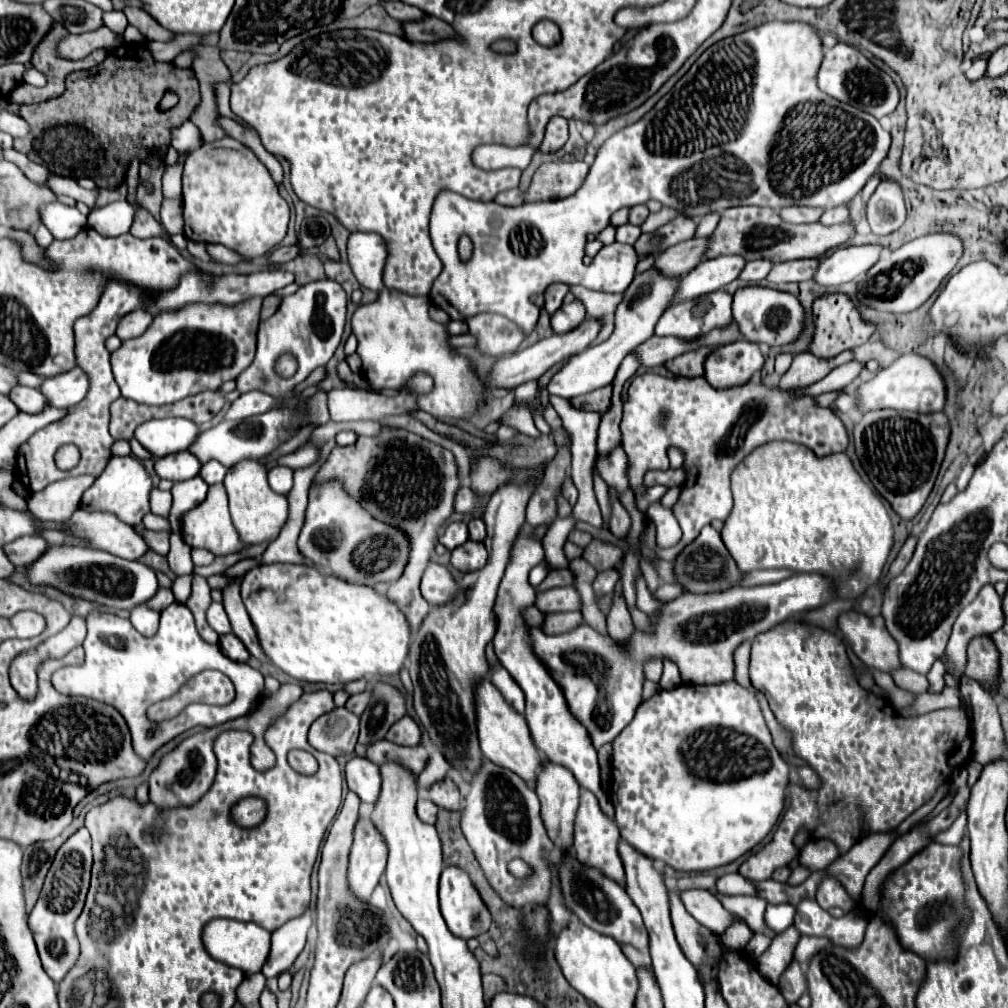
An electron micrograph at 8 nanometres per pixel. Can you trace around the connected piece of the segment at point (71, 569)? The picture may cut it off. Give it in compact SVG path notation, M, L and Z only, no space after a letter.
M51 546L35 564L29 566L27 574L33 584L49 584L49 586L55 586L73 596L79 596L79 598L85 598L91 602L99 602L99 604L103 604L107 608L115 608L115 610L119 610L119 608L131 610L133 606L151 600L159 590L155 570L151 570L149 566L145 566L141 562L117 558L103 550L81 548L81 546L73 546L73 548L71 546L67 546L67 548Z

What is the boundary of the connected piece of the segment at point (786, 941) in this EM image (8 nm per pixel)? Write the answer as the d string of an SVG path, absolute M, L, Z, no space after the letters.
M789 926L785 932L777 934L771 942L771 946L755 960L759 972L771 982L777 984L777 978L781 976L781 972L787 968L787 964L793 958L793 950L795 944L799 940L799 932L795 926Z

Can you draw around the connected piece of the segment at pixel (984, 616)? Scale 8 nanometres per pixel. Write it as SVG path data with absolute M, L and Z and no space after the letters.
M985 586L979 592L979 596L955 620L947 644L947 654L957 662L961 672L965 670L965 650L969 640L983 632L995 632L1003 624L1005 624L1003 598L995 592L995 588Z

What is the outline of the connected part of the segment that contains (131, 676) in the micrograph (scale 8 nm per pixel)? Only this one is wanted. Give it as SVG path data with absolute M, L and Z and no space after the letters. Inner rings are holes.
M173 602L171 606L167 606L163 612L161 612L161 624L159 624L159 630L155 636L151 638L143 638L133 626L129 620L125 618L119 618L115 614L109 614L109 612L91 612L87 616L87 638L83 642L83 648L85 648L85 662L81 666L65 666L65 668L59 668L55 674L53 674L53 686L61 692L61 694L69 694L69 696L87 696L87 698L93 698L93 700L99 700L99 702L105 702L105 704L111 704L113 708L117 708L121 712L121 716L125 718L129 730L131 730L131 738L133 738L133 750L137 752L137 756L141 756L145 762L149 762L149 758L155 754L155 750L159 750L163 744L171 742L175 736L183 734L185 730L191 730L195 726L205 726L205 728L211 728L211 726L217 726L217 724L223 724L227 720L235 720L239 716L245 716L253 702L263 694L263 676L253 670L249 664L239 664L239 662L233 662L229 660L227 656L221 654L219 646L217 644L209 644L205 640L201 640L197 628L195 628L195 620L193 620L193 614L189 612L189 608L185 604L177 604ZM203 670L223 670L223 674L229 676L229 680L235 684L235 690L237 690L237 698L235 702L227 704L225 708L221 706L205 706L205 704L189 704L187 708L183 708L175 718L167 720L167 722L151 722L147 718L147 708L151 704L155 704L155 700L165 700L165 698L171 698L175 692L181 690L181 686L191 678L195 676L195 672L203 672Z

